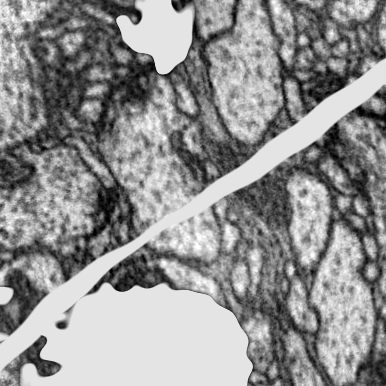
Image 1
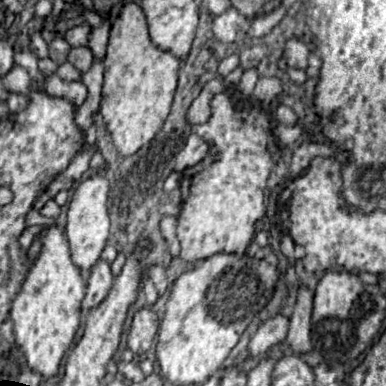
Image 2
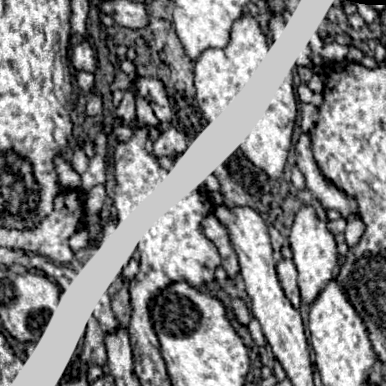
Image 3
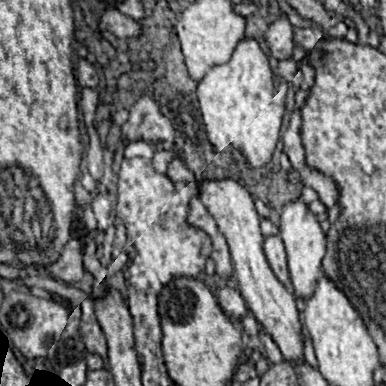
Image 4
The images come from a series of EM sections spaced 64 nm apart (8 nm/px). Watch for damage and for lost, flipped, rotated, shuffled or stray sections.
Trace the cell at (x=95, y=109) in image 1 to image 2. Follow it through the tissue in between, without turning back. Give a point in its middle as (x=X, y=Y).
(x=284, y=114)

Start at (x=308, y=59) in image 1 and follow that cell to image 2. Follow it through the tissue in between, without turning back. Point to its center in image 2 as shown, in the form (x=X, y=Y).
(x=81, y=59)

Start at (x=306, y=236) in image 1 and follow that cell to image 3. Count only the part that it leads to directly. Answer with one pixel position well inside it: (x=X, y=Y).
(x=314, y=251)

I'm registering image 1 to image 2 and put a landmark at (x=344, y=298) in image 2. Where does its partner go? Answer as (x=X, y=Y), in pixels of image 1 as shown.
(x=36, y=279)

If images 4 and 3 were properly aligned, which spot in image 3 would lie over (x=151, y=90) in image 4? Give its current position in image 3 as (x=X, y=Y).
(x=146, y=74)

